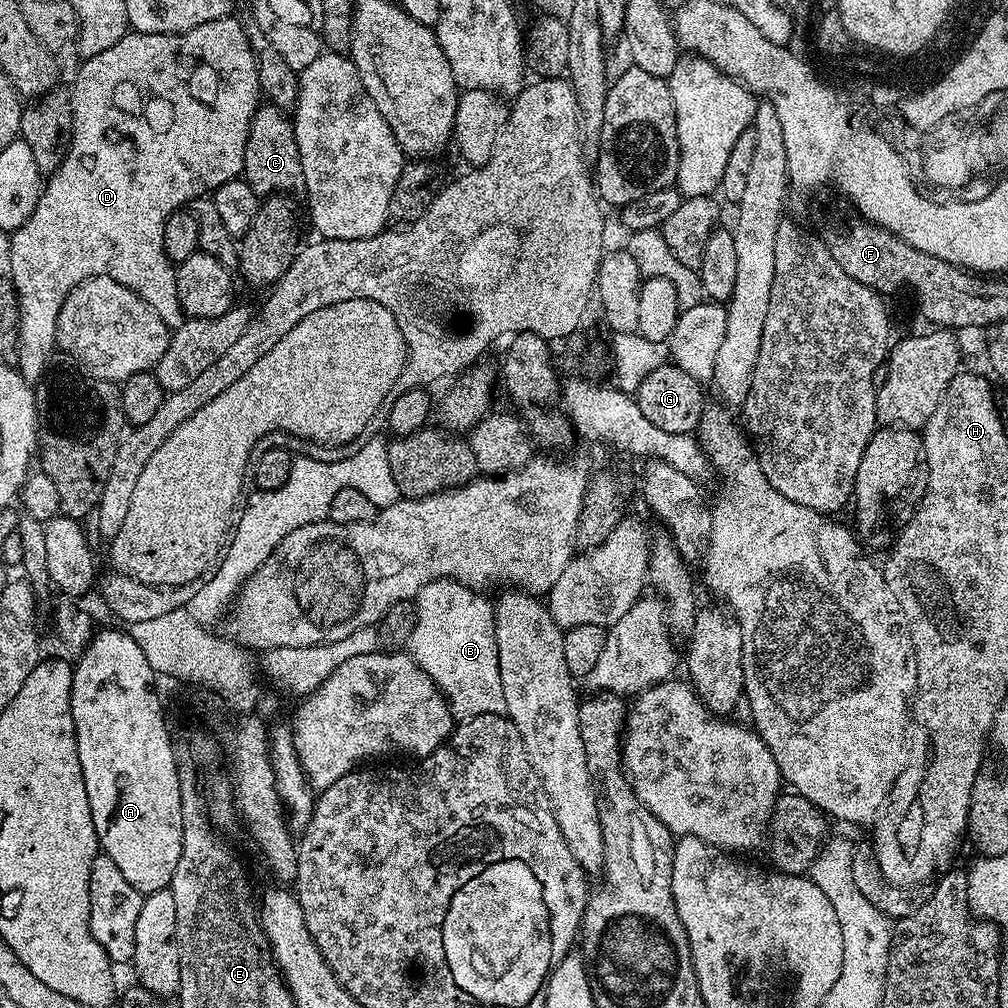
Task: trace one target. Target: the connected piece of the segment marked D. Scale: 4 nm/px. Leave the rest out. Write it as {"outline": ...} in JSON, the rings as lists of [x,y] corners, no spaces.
{"outline":[[[231,15],[223,16],[214,22],[202,22],[202,26],[194,26],[194,30],[173,32],[171,34],[146,34],[145,32],[129,31],[110,50],[102,50],[102,54],[94,54],[83,61],[80,73],[76,76],[76,85],[71,85],[72,94],[72,139],[67,141],[64,158],[55,172],[47,177],[43,185],[38,206],[34,206],[34,214],[15,232],[11,233],[12,253],[8,256],[10,279],[20,307],[20,325],[18,326],[18,346],[16,347],[15,367],[20,377],[27,384],[35,385],[39,382],[49,367],[48,359],[52,351],[57,351],[56,327],[60,307],[66,302],[68,293],[73,292],[83,280],[91,276],[105,276],[114,278],[122,286],[130,288],[142,302],[146,302],[166,322],[169,330],[182,326],[185,322],[182,302],[178,302],[178,282],[176,281],[176,268],[164,253],[162,234],[166,226],[166,218],[170,218],[173,210],[181,207],[180,200],[191,202],[197,198],[207,197],[216,191],[218,186],[237,179],[244,170],[244,155],[246,154],[246,138],[250,134],[250,122],[254,118],[261,99],[260,79],[256,69],[256,59],[244,33],[244,24],[232,20]]]}

